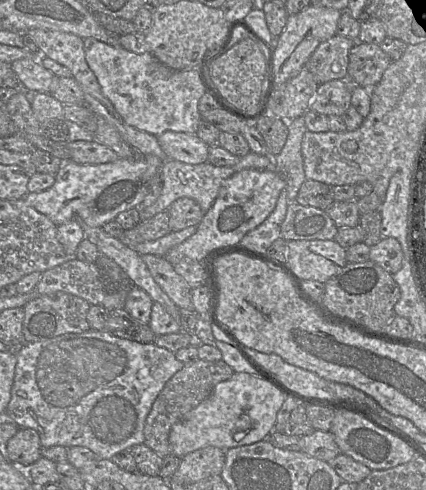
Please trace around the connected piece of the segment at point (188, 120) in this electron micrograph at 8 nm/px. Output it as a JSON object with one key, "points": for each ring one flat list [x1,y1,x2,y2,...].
{"points":[[93,37,83,39,83,45,86,62,95,74,102,93,128,125,154,136,159,136,166,131,196,134,201,120,198,102,205,93,196,68,172,69,161,63,149,52,136,54,122,46,114,47]]}

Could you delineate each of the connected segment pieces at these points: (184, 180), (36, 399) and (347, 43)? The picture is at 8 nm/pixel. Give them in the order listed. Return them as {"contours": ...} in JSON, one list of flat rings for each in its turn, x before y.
{"contours":[[[249,152,247,155,241,157,236,165,231,167,218,167,209,162,191,165,174,159,167,159,166,161,163,161,161,167,162,191,158,199,151,206,134,208,139,210,141,221,148,220,160,212,168,211,171,204,178,198,187,197,196,201,202,211,206,213,218,197,222,182,244,169,259,169,276,172,274,157]],[[90,329,82,333,67,333,41,342,25,342,14,348,12,352,16,354,17,364,11,390,11,400,6,413,16,422,19,428,36,430,41,439,43,449,53,446,62,446,65,448,82,446,90,449,100,459,111,459,122,450,130,449,132,446,144,443,144,425,155,399,168,380,185,365,185,363,176,359,173,352,166,348,156,346,154,343,140,343,119,338,106,330]],[[337,33,318,45,305,67,319,84,334,79,347,79,349,52,356,42,357,39]]]}

